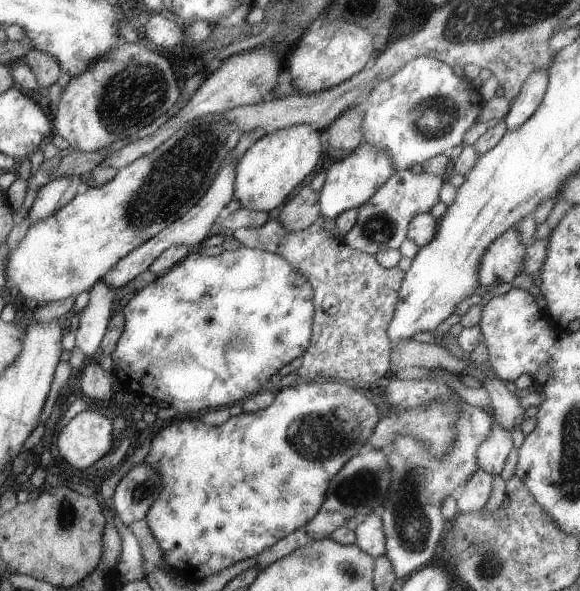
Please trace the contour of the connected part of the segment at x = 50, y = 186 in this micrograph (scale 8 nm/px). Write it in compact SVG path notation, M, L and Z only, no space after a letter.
M81 177L51 179L36 192L34 203L28 210L30 222L35 224L53 216L59 209L73 201L81 191Z

